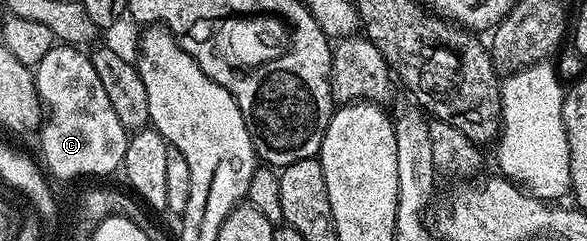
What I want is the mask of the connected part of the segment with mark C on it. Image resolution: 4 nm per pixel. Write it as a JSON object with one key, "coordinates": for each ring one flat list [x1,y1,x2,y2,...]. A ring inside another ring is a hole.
{"coordinates":[[55,45,39,61,35,68,37,92,42,104,47,108,47,121,39,128,41,135,40,162,44,170,54,179,77,179,80,175,109,175,120,168,125,161,130,132,119,125,119,117,115,117,115,109,111,109,111,97,103,93,103,81,99,81,99,73,95,73,95,65,91,65,88,54,84,50,68,45]]}

